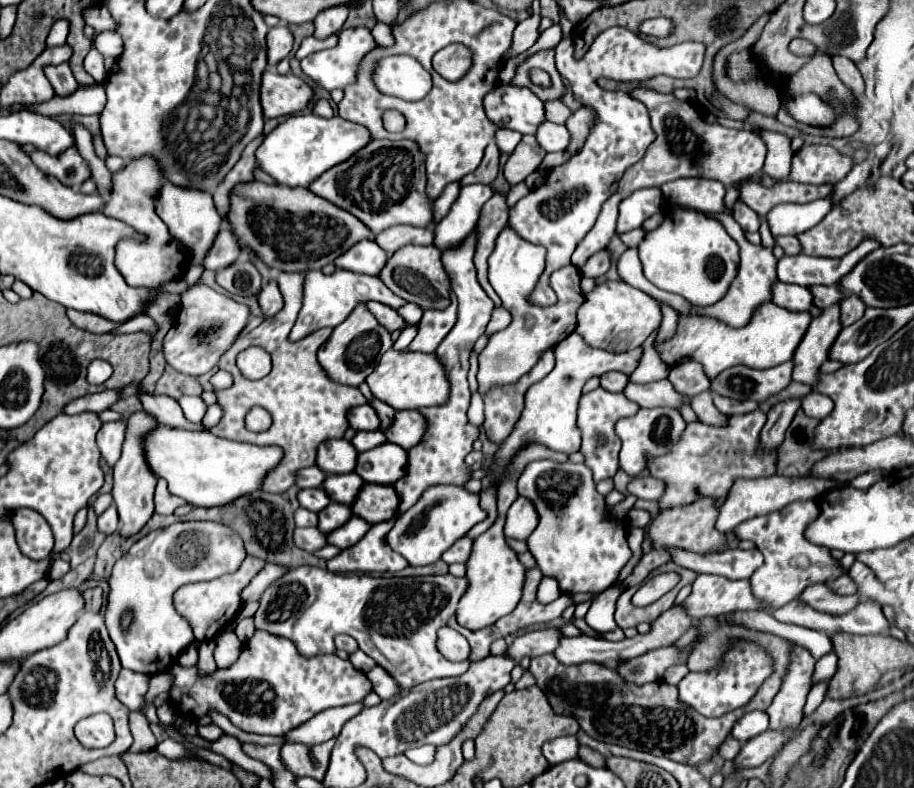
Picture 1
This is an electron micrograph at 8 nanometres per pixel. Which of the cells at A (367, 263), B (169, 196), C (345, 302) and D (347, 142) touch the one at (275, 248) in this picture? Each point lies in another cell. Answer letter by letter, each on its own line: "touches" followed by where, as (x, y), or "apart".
A: touches (351, 245)
B: touches (218, 229)
C: touches (312, 270)
D: touches (291, 185)

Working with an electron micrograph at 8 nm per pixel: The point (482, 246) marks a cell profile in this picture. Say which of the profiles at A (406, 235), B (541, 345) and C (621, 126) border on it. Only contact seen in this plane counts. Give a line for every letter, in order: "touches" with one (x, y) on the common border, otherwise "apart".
A: apart
B: touches (487, 268)
C: touches (507, 217)

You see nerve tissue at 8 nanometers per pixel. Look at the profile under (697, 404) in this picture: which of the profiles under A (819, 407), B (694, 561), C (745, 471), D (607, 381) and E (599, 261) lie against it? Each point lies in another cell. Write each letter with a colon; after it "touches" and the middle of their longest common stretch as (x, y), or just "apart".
A: apart
B: apart
C: touches (710, 424)
D: apart
E: apart

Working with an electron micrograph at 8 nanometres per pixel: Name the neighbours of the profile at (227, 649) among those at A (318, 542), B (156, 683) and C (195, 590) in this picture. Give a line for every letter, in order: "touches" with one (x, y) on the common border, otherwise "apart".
A: apart
B: apart
C: touches (220, 632)

